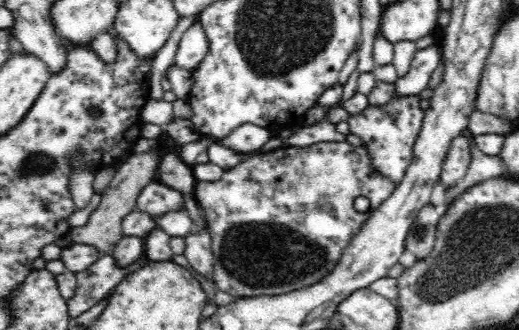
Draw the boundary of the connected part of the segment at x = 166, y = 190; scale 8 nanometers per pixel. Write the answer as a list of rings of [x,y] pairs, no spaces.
[[[158,181],[148,183],[136,199],[136,209],[152,215],[166,215],[170,211],[185,209],[182,193]]]

